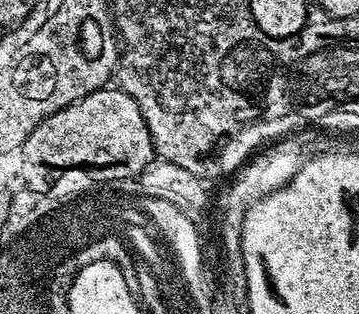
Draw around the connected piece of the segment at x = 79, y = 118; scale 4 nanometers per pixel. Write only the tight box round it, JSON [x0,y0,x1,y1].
[22,86,154,190]

